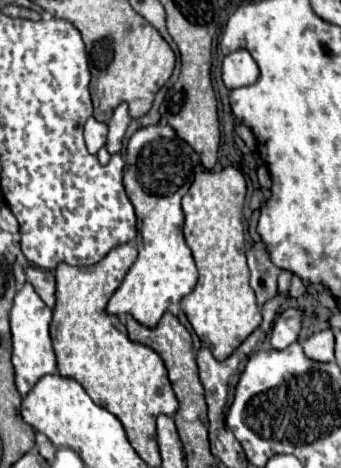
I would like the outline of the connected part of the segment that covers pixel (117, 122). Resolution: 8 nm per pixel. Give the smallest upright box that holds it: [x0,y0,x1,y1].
[107,103,131,153]

